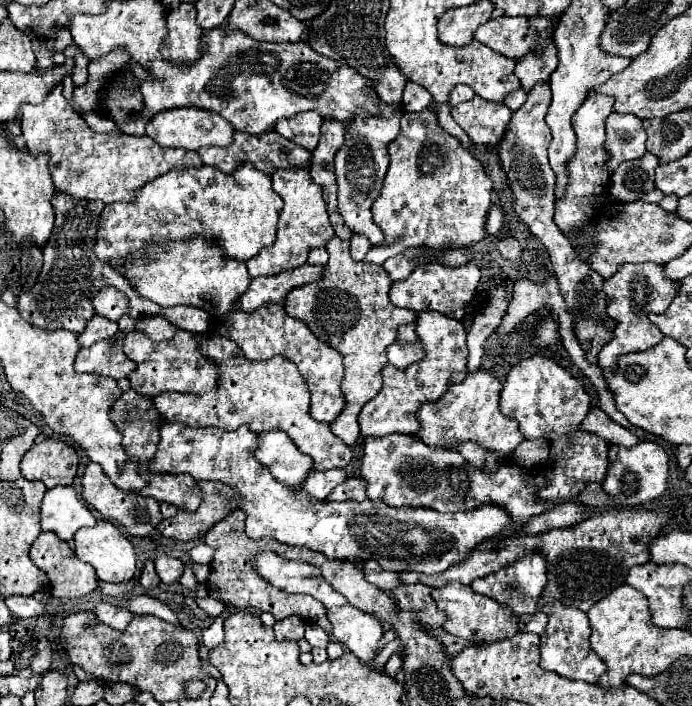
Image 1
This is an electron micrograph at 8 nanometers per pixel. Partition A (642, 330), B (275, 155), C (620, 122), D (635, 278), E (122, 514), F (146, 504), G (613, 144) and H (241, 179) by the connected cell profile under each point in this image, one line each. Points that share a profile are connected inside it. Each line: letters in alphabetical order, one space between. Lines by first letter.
A D
B
C G
E F
H

